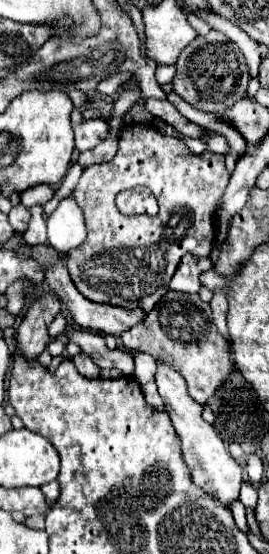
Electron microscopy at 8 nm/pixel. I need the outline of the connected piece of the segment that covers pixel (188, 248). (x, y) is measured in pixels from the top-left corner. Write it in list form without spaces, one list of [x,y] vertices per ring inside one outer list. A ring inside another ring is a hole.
[[[126,125],[120,133],[120,145],[118,153],[112,161],[90,165],[84,169],[76,189],[74,197],[78,205],[84,211],[88,237],[82,243],[82,247],[76,247],[66,255],[66,267],[68,273],[76,285],[76,289],[90,301],[96,303],[108,303],[118,307],[142,307],[146,313],[152,311],[152,307],[162,299],[162,295],[168,291],[168,283],[180,263],[180,259],[186,253],[208,257],[212,251],[212,235],[214,235],[214,211],[218,205],[218,199],[222,197],[226,185],[228,185],[230,173],[224,167],[224,157],[204,151],[200,155],[190,153],[190,149],[178,139],[168,137],[160,133],[154,125]],[[144,185],[150,187],[152,193],[156,193],[158,199],[158,215],[156,217],[126,217],[118,211],[114,199],[122,189]]]

